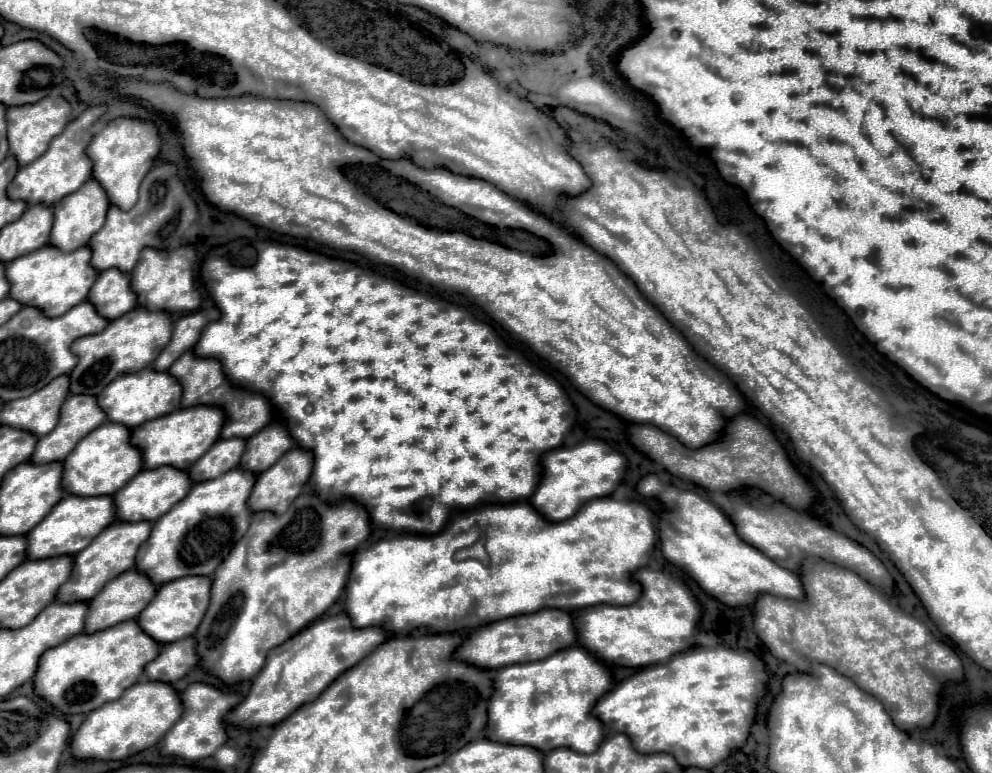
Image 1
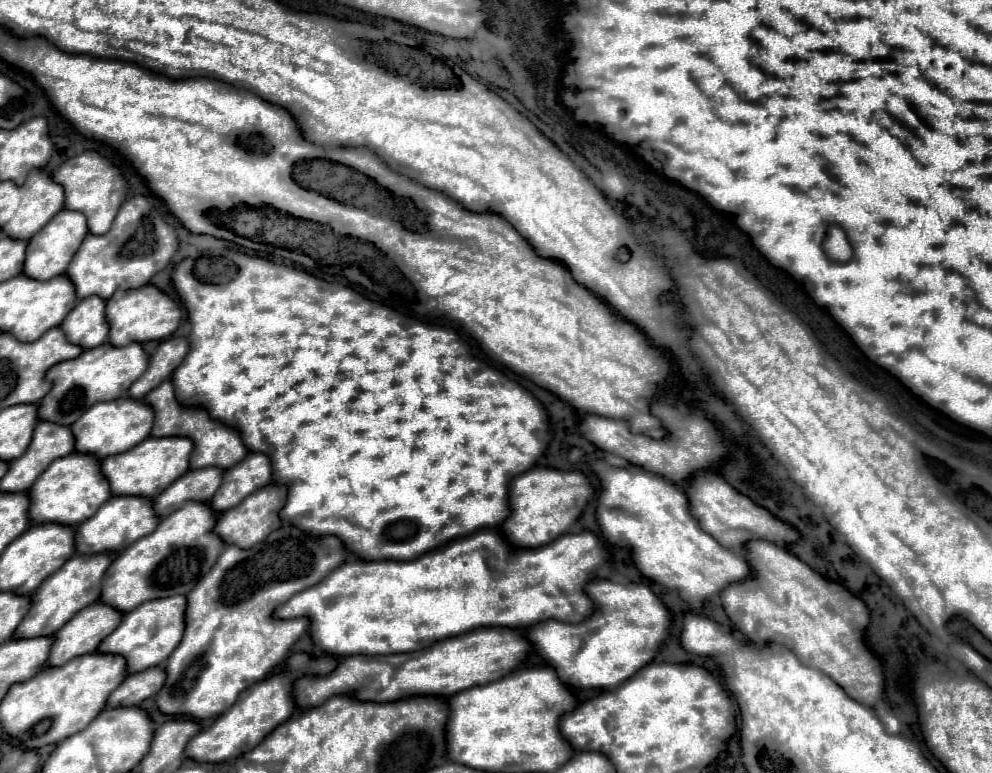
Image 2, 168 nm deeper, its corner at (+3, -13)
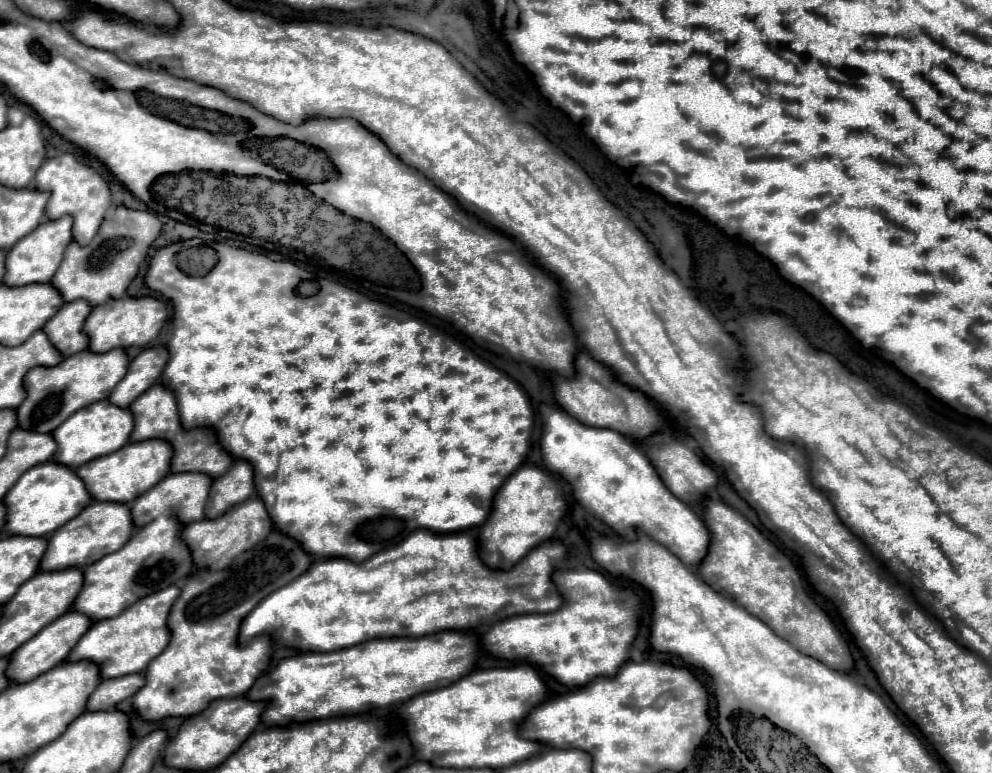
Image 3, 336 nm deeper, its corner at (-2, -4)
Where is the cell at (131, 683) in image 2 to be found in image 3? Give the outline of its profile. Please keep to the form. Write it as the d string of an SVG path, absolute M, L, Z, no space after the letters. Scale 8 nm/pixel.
M144 673L124 675L118 679L104 679L98 689L88 699L90 711L108 711L114 709L120 701L130 699L138 689L142 689L146 683Z

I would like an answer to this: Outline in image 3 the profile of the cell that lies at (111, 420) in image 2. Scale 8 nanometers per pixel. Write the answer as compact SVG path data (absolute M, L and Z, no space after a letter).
M108 399L90 403L88 407L76 411L58 427L52 435L58 443L58 449L54 453L54 461L68 465L68 467L80 467L82 463L88 463L90 459L108 455L110 451L118 451L118 447L124 447L130 441L130 435L134 431L134 415L130 409L112 405Z

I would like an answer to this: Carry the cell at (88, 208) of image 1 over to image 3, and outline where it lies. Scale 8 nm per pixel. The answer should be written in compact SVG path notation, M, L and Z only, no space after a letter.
M64 215L60 219L48 219L42 225L38 225L32 233L28 233L24 239L20 239L8 251L4 283L50 283L64 259L68 243L72 241L72 225L74 219L70 215Z

